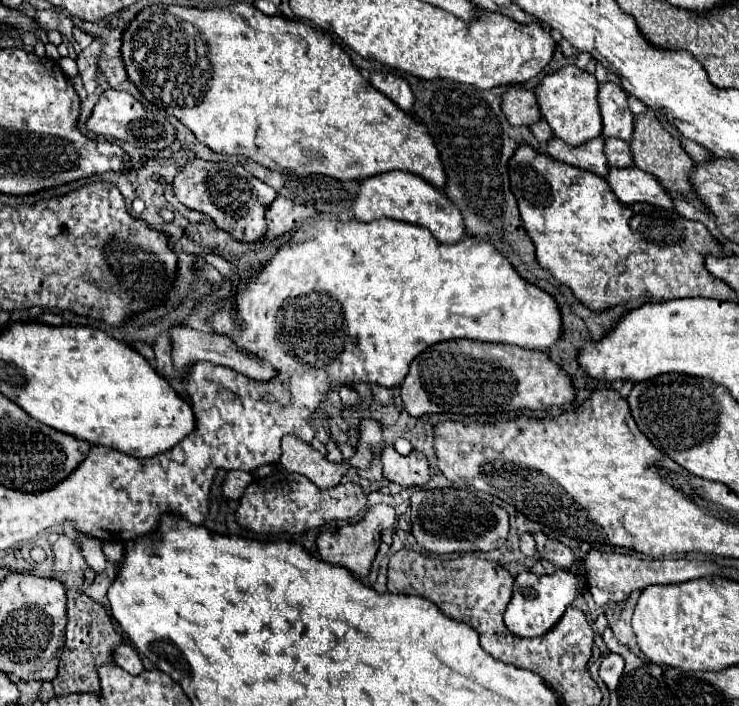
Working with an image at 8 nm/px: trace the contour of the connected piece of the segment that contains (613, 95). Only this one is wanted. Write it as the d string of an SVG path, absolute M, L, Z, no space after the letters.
M615 83L599 85L599 105L603 117L603 135L629 143L633 139L635 117L627 105L625 91Z

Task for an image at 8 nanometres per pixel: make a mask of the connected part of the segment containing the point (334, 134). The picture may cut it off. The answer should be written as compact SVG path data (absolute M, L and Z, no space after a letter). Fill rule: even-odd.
M237 1L233 5L217 7L217 9L193 9L193 7L177 7L177 5L157 3L157 5L141 9L135 15L135 19L127 25L127 29L123 31L123 35L121 35L121 59L123 59L123 67L125 67L129 81L141 91L141 95L151 105L157 105L165 113L177 117L197 137L199 143L207 145L215 153L241 155L241 157L253 159L255 163L265 165L273 171L277 169L277 171L293 171L297 175L327 175L327 177L333 177L339 181L359 181L359 179L367 179L373 175L397 169L397 171L415 173L415 175L423 177L425 181L429 181L437 189L445 187L445 171L443 171L443 165L439 159L439 151L437 151L429 131L423 125L419 125L419 119L407 115L393 101L389 101L383 93L373 89L371 83L365 81L363 75L359 73L359 69L353 65L351 57L333 41L333 37L329 37L327 33L321 33L319 29L309 27L307 23L283 19L281 15L265 15L259 9L255 9L253 3L247 3L247 1ZM195 45L205 47L205 55L209 59L209 71L191 71L191 55L195 55L199 49Z

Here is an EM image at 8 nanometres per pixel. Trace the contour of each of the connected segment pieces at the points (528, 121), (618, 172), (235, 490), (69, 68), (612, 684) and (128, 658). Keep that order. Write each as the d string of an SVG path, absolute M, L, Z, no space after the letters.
M511 87L501 101L501 109L511 125L533 125L541 121L541 109L533 91Z
M629 167L629 169L609 169L607 183L613 193L623 203L653 203L663 209L673 209L673 197L665 191L665 187L649 173Z
M229 471L225 481L223 481L223 495L227 499L239 499L243 495L243 491L247 489L247 485L253 481L251 473L245 471Z
M61 57L59 59L59 66L63 71L63 74L68 78L74 78L79 74L77 63L70 57Z
M613 653L607 655L607 657L601 661L599 675L601 675L601 679L605 681L605 685L607 685L609 689L615 689L615 687L617 687L619 679L621 679L621 675L623 675L624 665L623 657L613 655Z
M121 645L117 651L115 651L115 663L125 669L127 673L131 675L141 675L145 669L143 669L143 663L137 655L137 651L131 647L131 645Z

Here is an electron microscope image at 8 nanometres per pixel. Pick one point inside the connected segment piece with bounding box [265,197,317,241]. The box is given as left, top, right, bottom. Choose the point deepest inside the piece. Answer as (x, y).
(284, 215)

